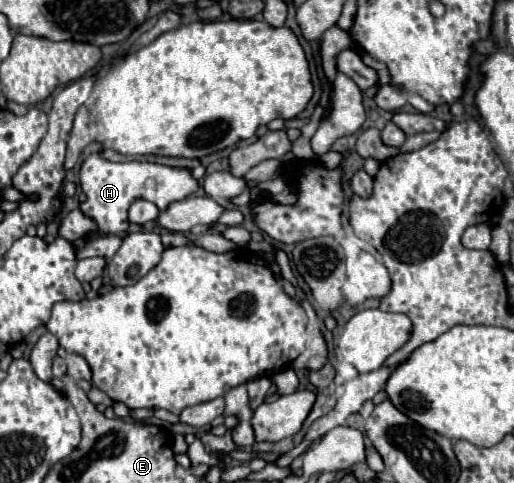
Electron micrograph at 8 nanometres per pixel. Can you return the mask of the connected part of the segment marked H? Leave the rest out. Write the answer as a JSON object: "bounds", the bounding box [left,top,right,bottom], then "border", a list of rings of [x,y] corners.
{"bounds":[80,155,200,235],"border":[[[90,155],[80,169],[80,189],[86,195],[86,201],[80,203],[80,211],[96,221],[100,235],[124,233],[130,227],[128,209],[132,201],[136,199],[152,201],[160,211],[164,211],[170,203],[182,201],[188,195],[196,193],[198,187],[200,187],[198,179],[194,179],[190,169],[184,167],[168,167],[148,161],[112,163],[100,155]]]}

